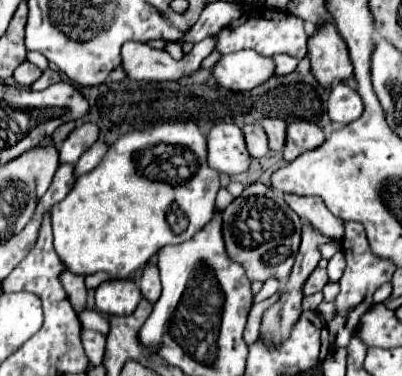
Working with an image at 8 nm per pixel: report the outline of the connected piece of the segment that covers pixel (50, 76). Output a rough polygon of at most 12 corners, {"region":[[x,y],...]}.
{"region":[[48,67],[30,89],[46,89],[62,81],[58,71]]}

